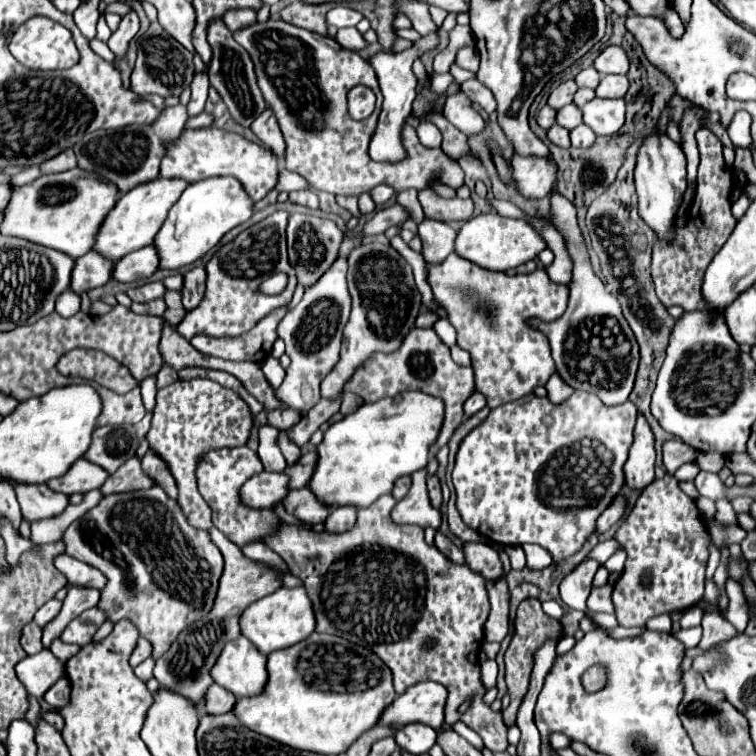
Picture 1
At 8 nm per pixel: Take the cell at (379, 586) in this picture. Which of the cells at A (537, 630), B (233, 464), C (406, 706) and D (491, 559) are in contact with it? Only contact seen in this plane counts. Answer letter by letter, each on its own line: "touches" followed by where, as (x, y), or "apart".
A: touches (503, 720)
B: touches (273, 532)
C: touches (435, 681)
D: touches (476, 571)

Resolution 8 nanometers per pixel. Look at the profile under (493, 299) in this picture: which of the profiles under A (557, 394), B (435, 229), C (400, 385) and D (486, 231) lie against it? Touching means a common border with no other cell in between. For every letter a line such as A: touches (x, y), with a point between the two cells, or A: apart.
A: touches (549, 378)
B: touches (439, 262)
C: touches (473, 377)
D: touches (480, 266)

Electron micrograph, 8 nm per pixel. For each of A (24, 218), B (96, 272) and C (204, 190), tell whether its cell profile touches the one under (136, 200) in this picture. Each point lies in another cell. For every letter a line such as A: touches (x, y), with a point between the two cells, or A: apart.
A: touches (104, 221)
B: touches (104, 255)
C: touches (168, 213)

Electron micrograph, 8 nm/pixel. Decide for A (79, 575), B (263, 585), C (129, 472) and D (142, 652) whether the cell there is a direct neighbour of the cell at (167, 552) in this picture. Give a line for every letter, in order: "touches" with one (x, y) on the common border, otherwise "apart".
A: touches (91, 565)
B: touches (213, 596)
C: touches (138, 489)
D: touches (149, 643)

